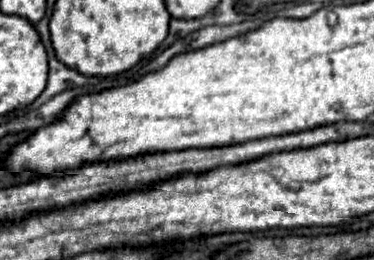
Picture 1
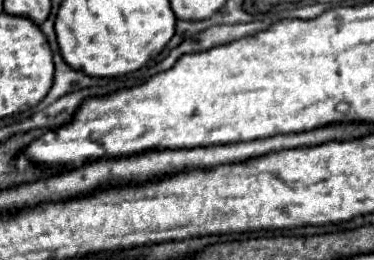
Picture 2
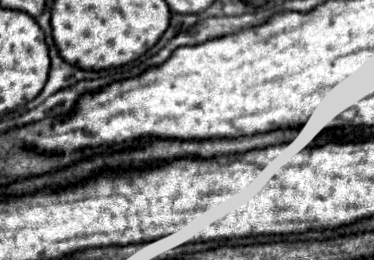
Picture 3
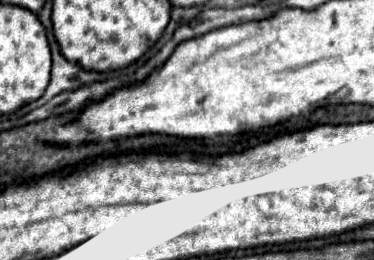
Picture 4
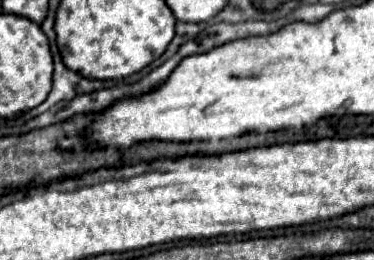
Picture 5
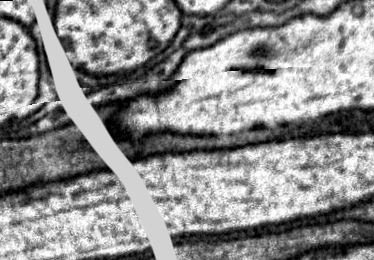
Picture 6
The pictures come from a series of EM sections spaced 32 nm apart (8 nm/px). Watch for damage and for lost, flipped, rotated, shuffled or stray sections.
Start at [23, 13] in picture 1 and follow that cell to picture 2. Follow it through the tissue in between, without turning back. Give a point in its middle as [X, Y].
[34, 3]

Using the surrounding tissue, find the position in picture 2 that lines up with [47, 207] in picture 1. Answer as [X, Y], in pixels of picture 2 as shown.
[41, 207]

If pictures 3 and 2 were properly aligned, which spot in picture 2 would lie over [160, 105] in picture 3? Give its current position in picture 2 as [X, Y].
[166, 114]

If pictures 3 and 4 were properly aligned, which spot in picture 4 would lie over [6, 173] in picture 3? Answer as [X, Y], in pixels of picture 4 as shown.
[7, 169]

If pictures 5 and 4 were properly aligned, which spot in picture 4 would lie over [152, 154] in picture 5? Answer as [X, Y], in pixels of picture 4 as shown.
[149, 143]

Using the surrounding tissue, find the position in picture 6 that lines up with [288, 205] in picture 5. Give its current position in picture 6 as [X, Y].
[303, 198]

